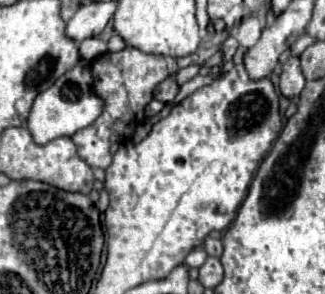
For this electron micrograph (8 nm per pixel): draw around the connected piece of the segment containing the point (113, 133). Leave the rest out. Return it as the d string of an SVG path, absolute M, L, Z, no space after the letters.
M126 47L124 51L104 53L98 59L94 59L90 71L94 77L94 93L104 101L104 109L92 125L74 133L72 141L78 147L80 159L84 159L92 169L106 169L112 159L110 145L130 139L136 125L144 121L144 111L146 105L152 101L152 91L158 83L162 83L168 77L168 65L162 55L150 55L142 53L140 49Z

